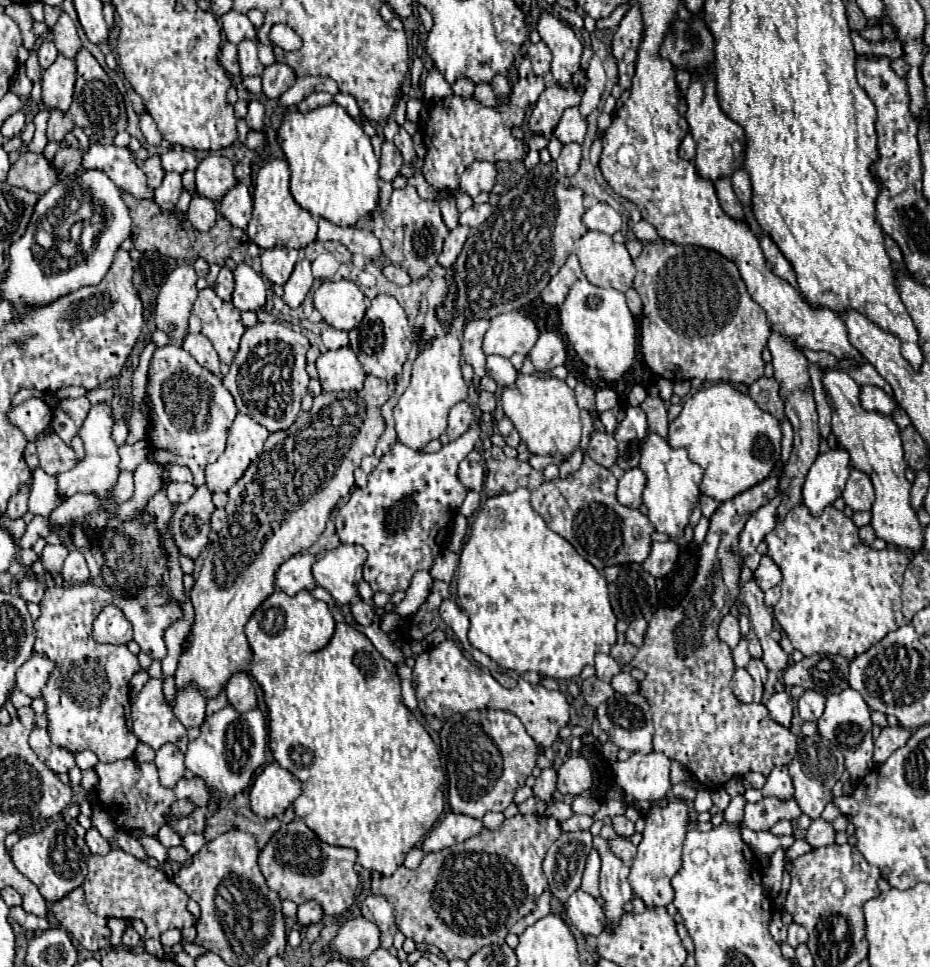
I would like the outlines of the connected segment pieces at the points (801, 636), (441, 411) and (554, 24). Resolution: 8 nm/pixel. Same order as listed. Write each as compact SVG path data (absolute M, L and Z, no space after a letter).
M800 503L788 517L774 527L772 533L766 535L768 555L782 569L782 597L774 607L774 617L778 619L782 631L788 635L794 649L802 651L802 655L842 655L852 661L856 655L868 651L886 633L898 629L904 623L902 617L902 599L900 585L904 579L904 571L910 563L908 555L898 549L882 549L874 551L868 545L858 541L858 527L846 517L842 511L834 507L826 507L820 517L808 513L808 509Z
M452 333L434 337L414 359L410 385L394 407L398 441L412 449L424 449L432 439L438 439L446 431L448 411L456 403L466 401L466 397L468 385L460 373L460 339Z
M542 13L538 19L538 33L552 51L552 77L560 87L568 87L572 75L580 69L582 43L568 23L552 13Z

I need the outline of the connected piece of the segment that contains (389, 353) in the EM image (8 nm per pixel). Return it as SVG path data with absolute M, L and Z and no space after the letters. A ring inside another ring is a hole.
M376 295L362 323L350 333L350 349L356 353L366 375L374 375L386 381L394 381L402 375L402 365L412 347L412 329L402 305L390 295Z

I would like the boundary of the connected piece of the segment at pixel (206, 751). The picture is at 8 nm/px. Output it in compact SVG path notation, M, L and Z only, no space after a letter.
M224 707L222 711L214 713L204 721L200 727L200 737L196 741L190 741L186 751L186 767L204 783L210 791L214 791L216 797L224 797L226 801L234 799L238 793L244 793L250 785L250 779L254 771L264 763L264 749L266 749L266 721L262 711L256 707L248 713L236 713L232 707Z

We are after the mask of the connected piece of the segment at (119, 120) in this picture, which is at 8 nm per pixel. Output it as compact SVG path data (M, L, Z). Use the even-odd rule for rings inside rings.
M82 47L74 61L78 65L78 79L76 79L76 87L74 87L72 105L68 109L68 115L64 115L60 111L50 113L46 137L52 141L62 141L64 133L68 133L74 125L78 125L78 127L92 127L102 137L114 139L114 135L118 131L124 131L128 127L126 105L124 105L124 99L122 99L118 87L114 85L114 81L108 77L108 73L100 67L100 63L92 57L92 53L88 49Z

